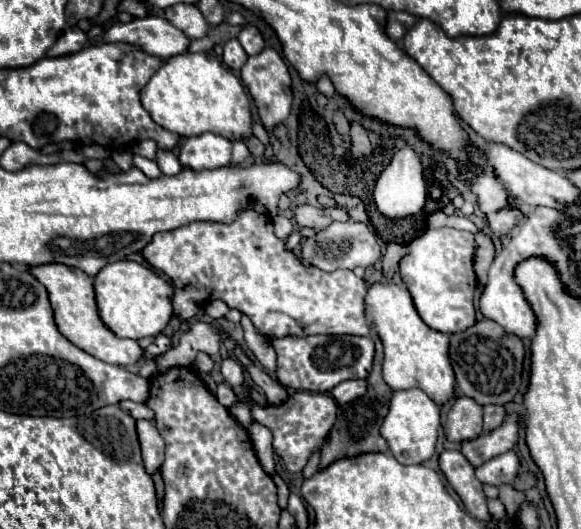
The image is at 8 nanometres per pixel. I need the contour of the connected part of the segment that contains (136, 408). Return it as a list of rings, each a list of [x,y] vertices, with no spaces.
[[[121,400],[117,402],[119,408],[123,408],[123,412],[131,414],[135,420],[137,418],[145,418],[145,420],[153,420],[153,410],[149,410],[145,404],[141,402],[131,402],[131,400]]]

